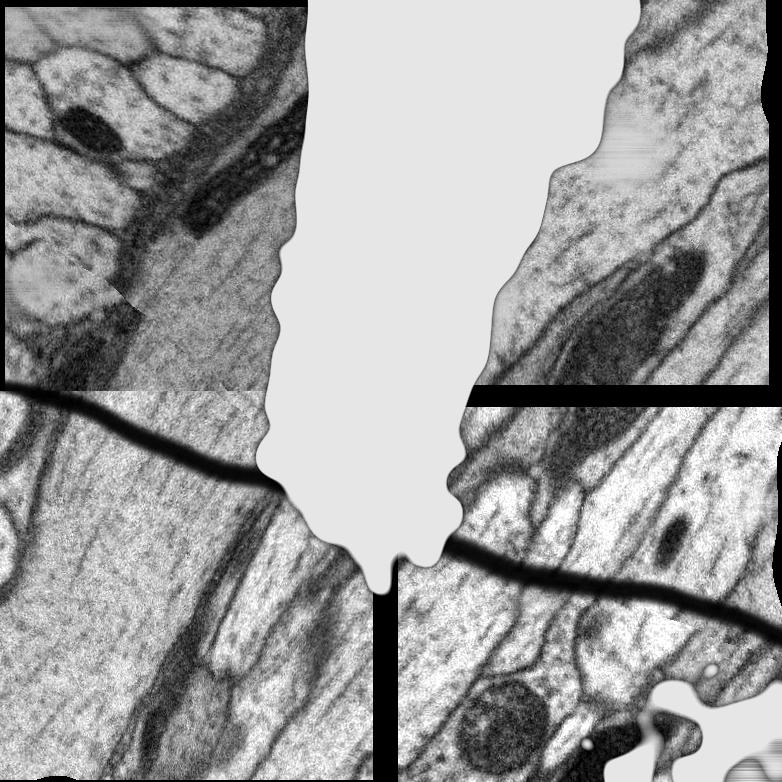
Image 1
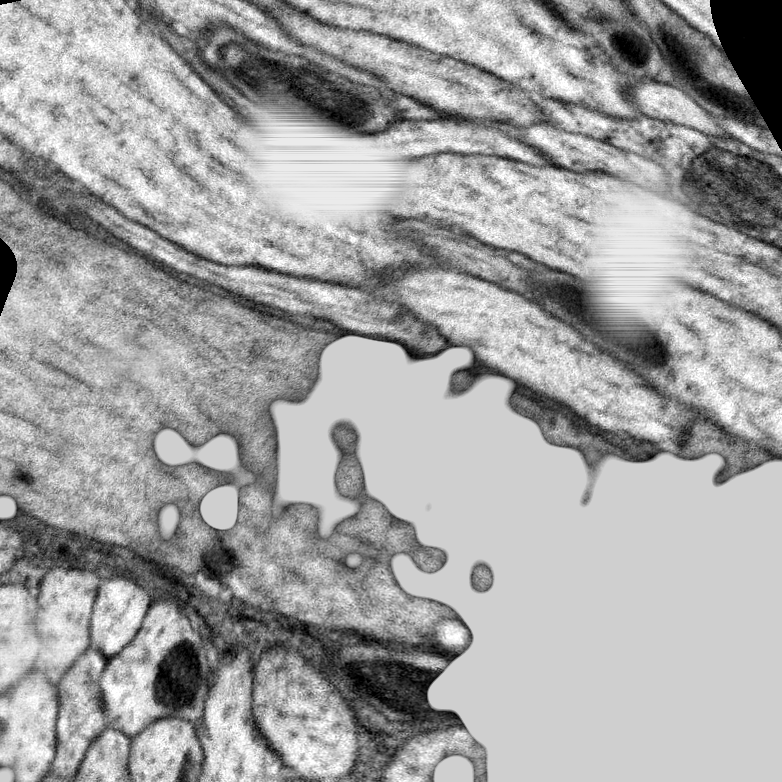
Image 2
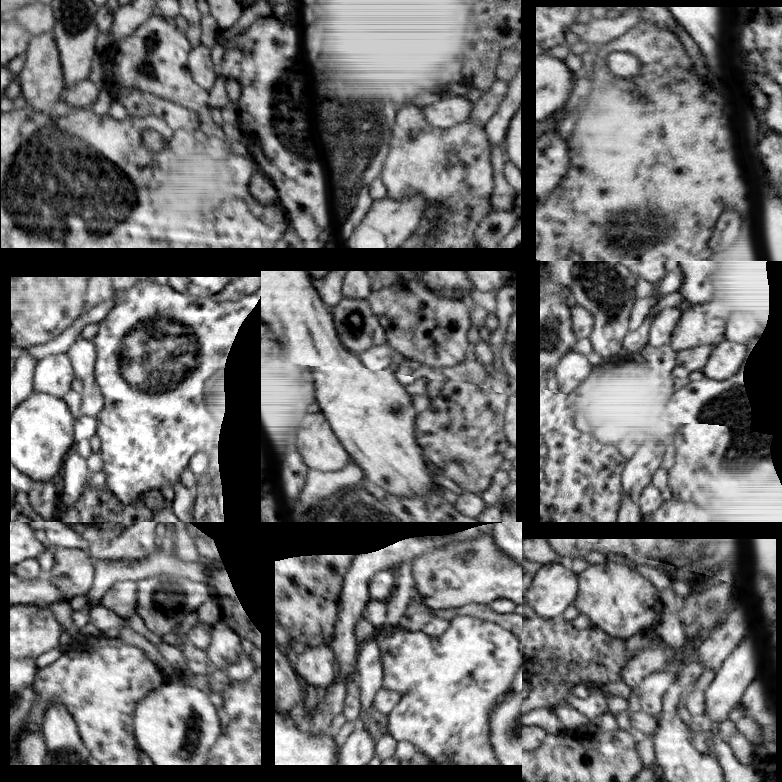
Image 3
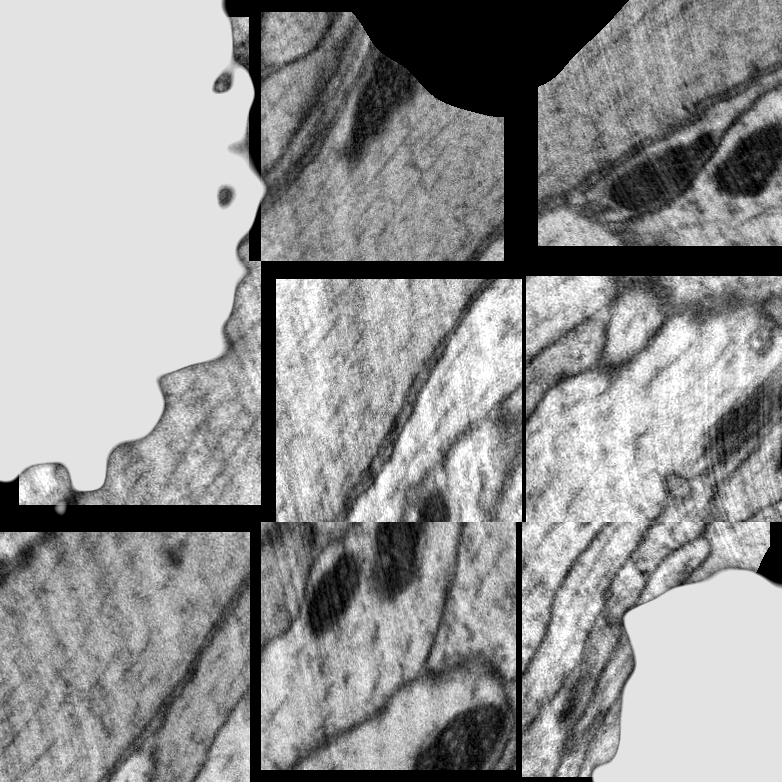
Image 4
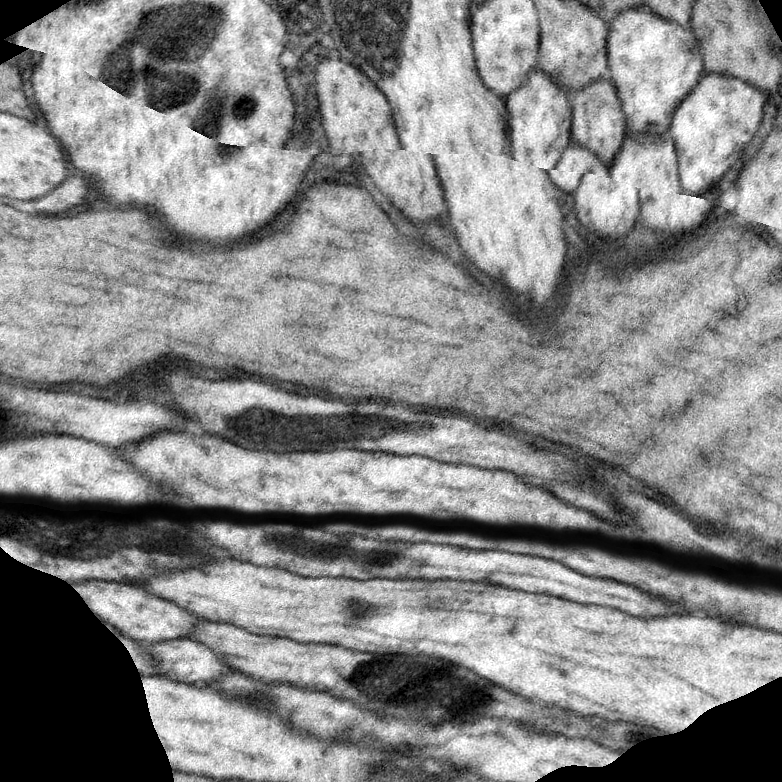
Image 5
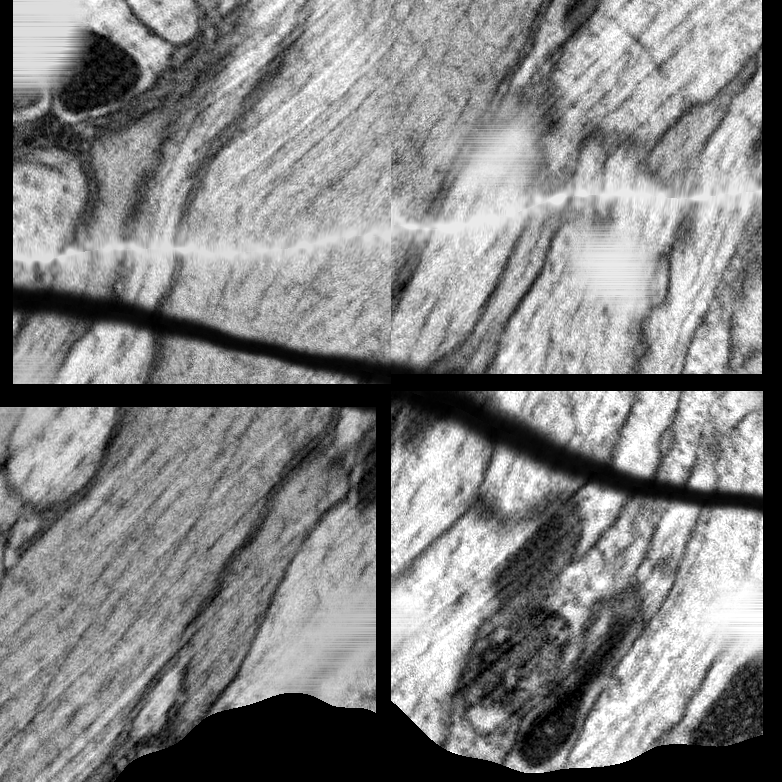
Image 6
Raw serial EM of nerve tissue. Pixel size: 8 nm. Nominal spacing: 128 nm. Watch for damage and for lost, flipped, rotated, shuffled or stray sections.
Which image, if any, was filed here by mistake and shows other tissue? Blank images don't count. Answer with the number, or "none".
3

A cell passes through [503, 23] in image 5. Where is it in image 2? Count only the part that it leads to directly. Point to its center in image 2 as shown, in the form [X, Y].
[165, 761]

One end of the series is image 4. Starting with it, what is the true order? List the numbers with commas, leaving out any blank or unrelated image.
4, 6, 2, 1, 5

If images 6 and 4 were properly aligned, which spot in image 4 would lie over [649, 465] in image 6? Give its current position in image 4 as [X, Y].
[591, 613]

